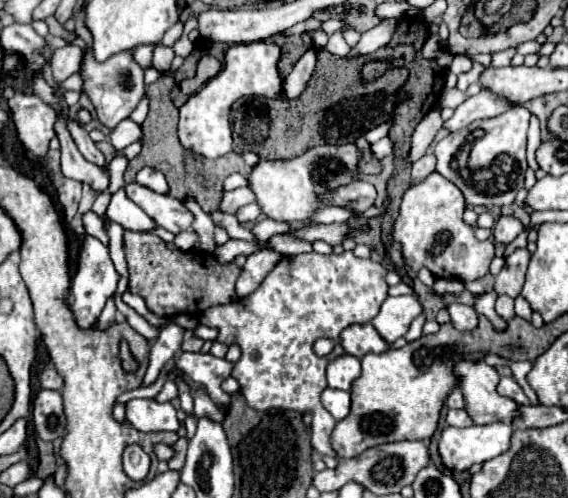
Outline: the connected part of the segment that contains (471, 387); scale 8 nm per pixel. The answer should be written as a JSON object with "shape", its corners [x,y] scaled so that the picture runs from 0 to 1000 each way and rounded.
{"shape":[[[808,725],[798,737],[798,753],[805,757],[805,781],[819,797],[819,825],[829,825],[833,849],[900,849],[907,841],[914,813],[875,789],[879,749],[871,737],[861,737],[854,725]]]}

